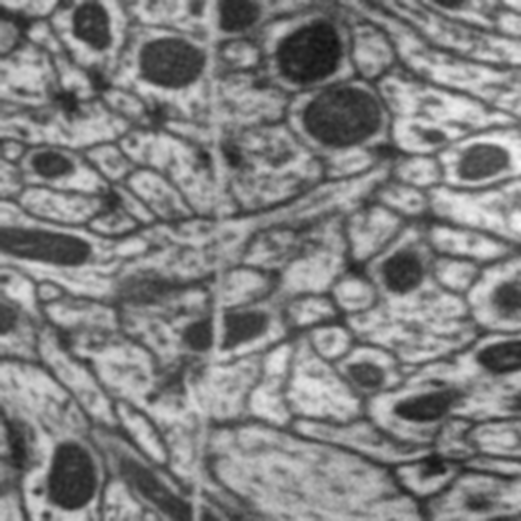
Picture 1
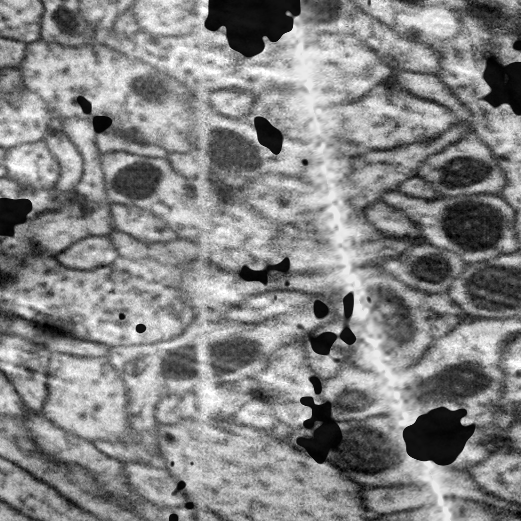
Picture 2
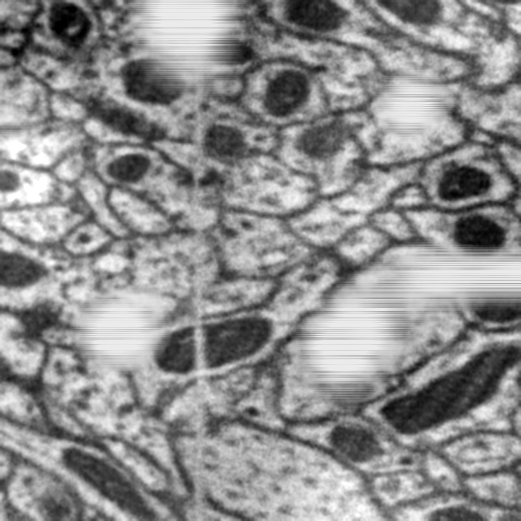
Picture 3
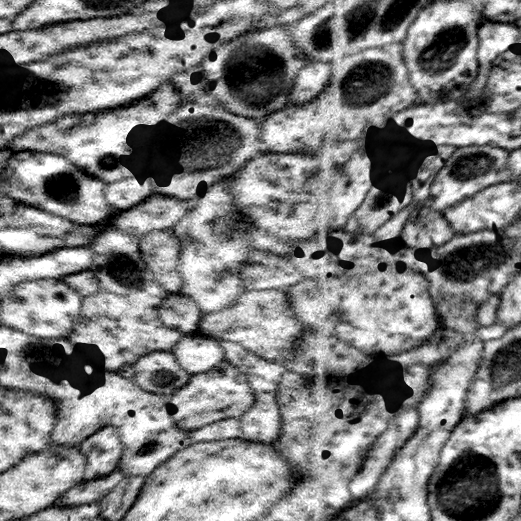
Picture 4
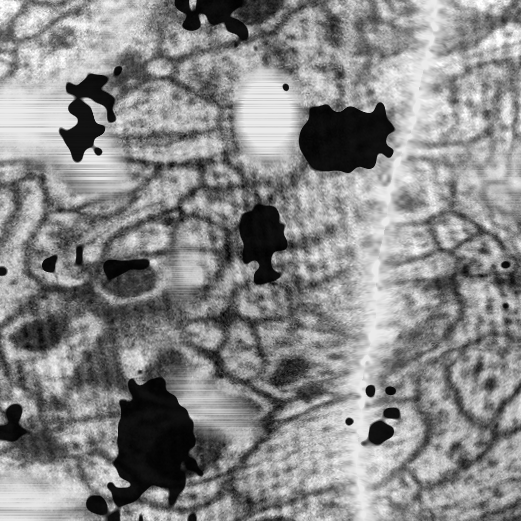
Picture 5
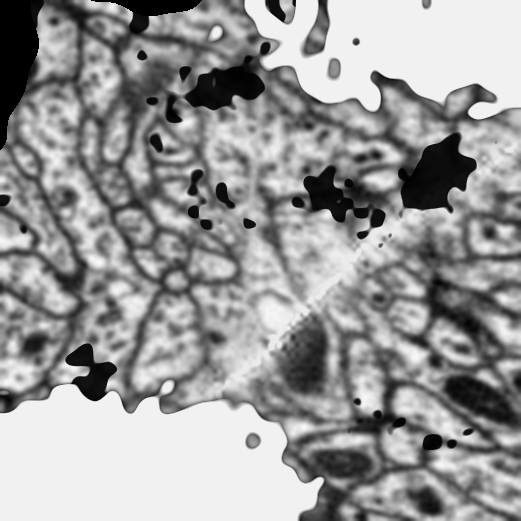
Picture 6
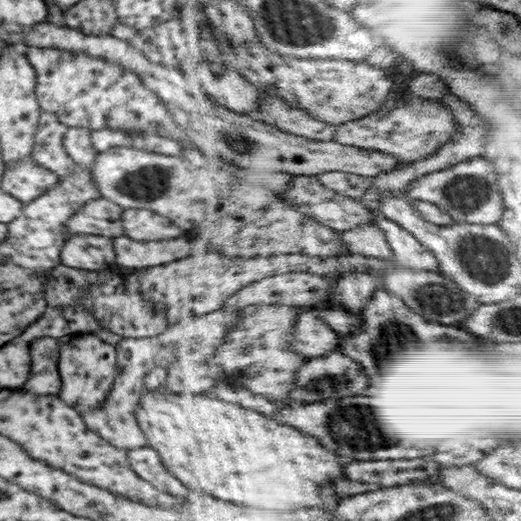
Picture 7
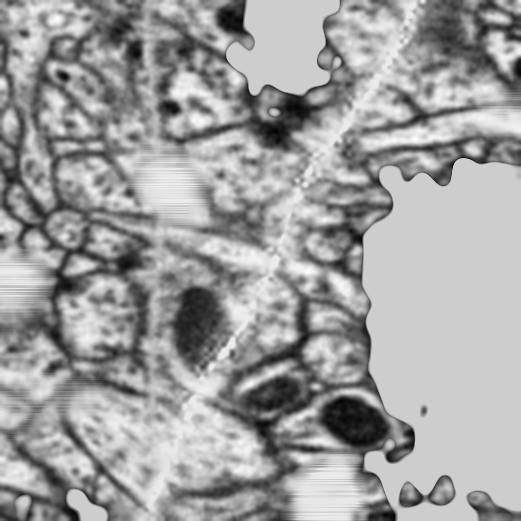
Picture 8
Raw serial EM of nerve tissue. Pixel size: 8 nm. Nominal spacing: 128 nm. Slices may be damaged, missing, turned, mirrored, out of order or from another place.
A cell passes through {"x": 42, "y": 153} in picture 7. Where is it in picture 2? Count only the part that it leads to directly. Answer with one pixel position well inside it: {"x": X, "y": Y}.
{"x": 72, "y": 164}

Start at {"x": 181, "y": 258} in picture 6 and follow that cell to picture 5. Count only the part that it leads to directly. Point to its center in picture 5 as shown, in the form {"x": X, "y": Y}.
{"x": 450, "y": 229}

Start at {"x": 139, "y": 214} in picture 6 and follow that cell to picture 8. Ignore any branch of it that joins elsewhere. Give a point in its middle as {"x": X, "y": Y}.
{"x": 22, "y": 207}

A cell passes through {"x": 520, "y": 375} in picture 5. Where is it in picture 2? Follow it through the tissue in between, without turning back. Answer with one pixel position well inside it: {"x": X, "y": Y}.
{"x": 87, "y": 398}

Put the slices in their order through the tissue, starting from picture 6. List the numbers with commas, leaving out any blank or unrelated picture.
6, 8, 5, 7, 2, 3, 1, 4

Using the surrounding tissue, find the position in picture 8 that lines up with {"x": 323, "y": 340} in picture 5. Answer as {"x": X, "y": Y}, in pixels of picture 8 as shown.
{"x": 189, "y": 334}

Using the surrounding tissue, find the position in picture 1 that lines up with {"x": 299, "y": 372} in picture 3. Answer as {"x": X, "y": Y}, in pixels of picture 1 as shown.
{"x": 306, "y": 361}

